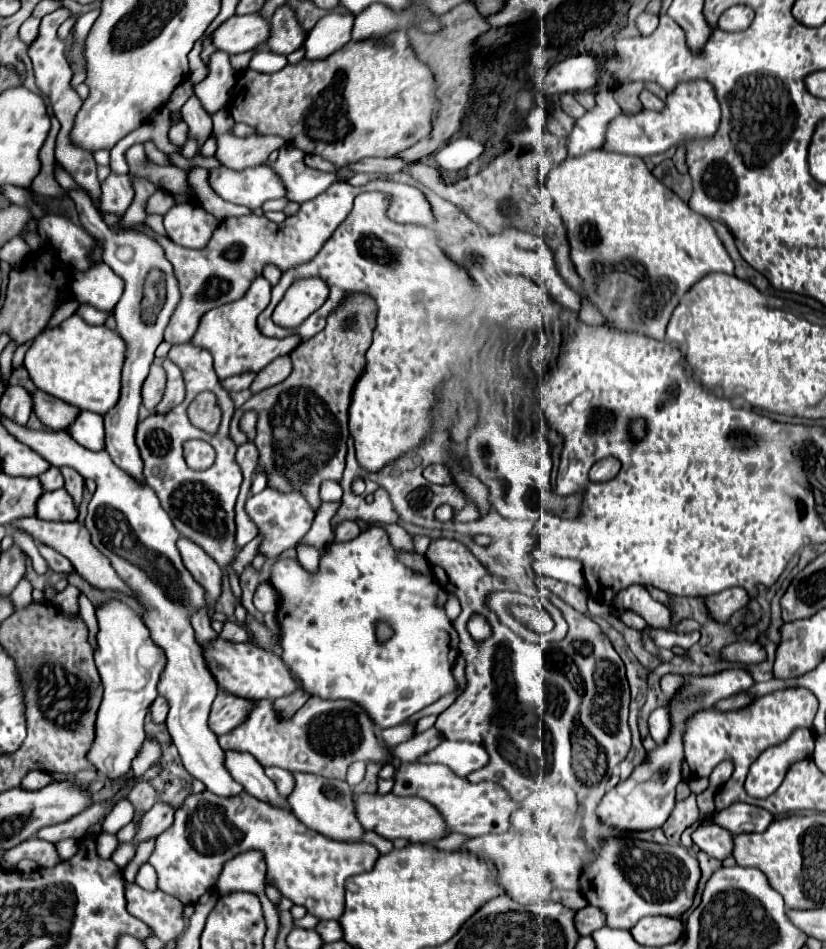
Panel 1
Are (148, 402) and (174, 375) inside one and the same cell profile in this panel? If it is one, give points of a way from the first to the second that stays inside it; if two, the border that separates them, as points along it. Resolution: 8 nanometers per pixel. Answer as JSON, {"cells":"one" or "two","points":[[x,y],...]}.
{"cells":"two","points":[[156,413],[157,406],[161,403],[161,400],[163,399],[165,388],[167,385],[166,370],[165,368],[163,368],[161,361]]}

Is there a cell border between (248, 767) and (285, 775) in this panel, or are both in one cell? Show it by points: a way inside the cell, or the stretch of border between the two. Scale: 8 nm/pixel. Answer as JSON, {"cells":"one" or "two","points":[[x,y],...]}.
{"cells":"two","points":[[264,767],[265,774],[276,784],[279,794],[283,798],[287,799]]}

